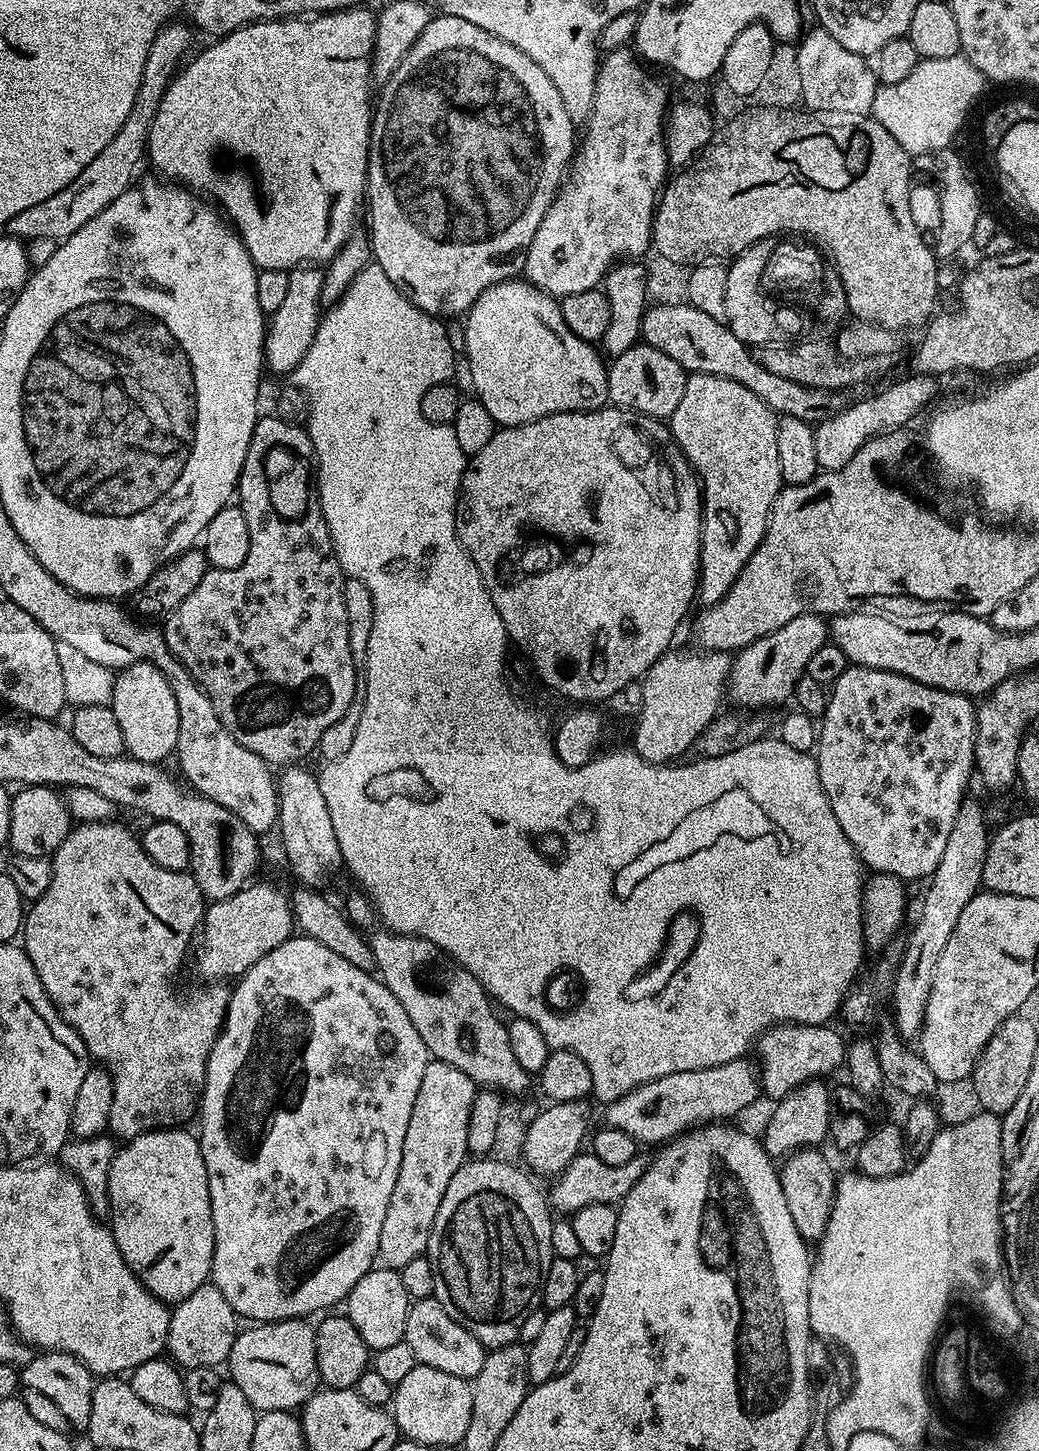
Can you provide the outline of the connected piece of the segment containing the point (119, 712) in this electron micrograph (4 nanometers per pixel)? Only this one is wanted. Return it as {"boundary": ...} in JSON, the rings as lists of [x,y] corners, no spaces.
{"boundary":[[[135,664],[129,668],[121,668],[115,673],[113,682],[113,698],[110,705],[114,710],[114,718],[118,718],[118,726],[122,729],[124,751],[133,760],[160,764],[171,757],[178,742],[178,702],[174,702],[174,690],[170,682],[153,664]]]}

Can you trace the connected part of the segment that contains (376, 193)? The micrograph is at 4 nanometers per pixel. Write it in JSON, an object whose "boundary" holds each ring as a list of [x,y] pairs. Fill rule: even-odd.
{"boundary":[[[443,14],[437,15],[426,26],[426,30],[422,30],[418,42],[414,42],[414,46],[410,46],[410,50],[406,54],[406,58],[402,58],[398,70],[394,70],[392,77],[379,89],[378,99],[374,104],[374,111],[372,113],[372,141],[368,147],[368,186],[366,189],[367,212],[369,208],[368,224],[372,227],[372,232],[370,231],[372,260],[378,266],[382,266],[386,278],[390,278],[390,282],[394,282],[397,290],[406,296],[414,306],[418,306],[422,311],[428,312],[437,318],[449,318],[448,316],[463,317],[468,309],[474,306],[476,299],[485,290],[490,286],[499,284],[501,280],[505,279],[506,272],[504,272],[503,266],[500,265],[500,259],[503,256],[510,255],[511,252],[518,251],[517,253],[519,253],[521,250],[527,249],[528,243],[534,238],[534,234],[538,230],[542,218],[548,213],[548,207],[552,205],[553,198],[560,191],[560,185],[565,183],[566,173],[574,155],[574,136],[572,140],[572,131],[574,131],[574,125],[570,114],[566,114],[566,106],[562,106],[562,98],[558,95],[558,89],[554,86],[554,82],[550,82],[546,70],[542,70],[542,66],[538,66],[538,62],[526,58],[526,54],[522,54],[522,50],[518,50],[518,46],[510,46],[510,42],[502,42],[502,38],[498,38],[494,34],[482,30],[482,26],[474,26],[474,22],[466,22],[466,18],[454,18],[453,16],[445,16]]]}

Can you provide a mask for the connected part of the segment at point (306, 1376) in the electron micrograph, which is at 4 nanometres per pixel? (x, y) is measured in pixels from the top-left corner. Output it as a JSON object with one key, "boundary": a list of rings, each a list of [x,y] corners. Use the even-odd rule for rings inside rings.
{"boundary":[[[304,1318],[260,1322],[237,1331],[226,1361],[231,1383],[246,1394],[257,1413],[299,1409],[321,1387],[316,1361],[316,1329]]]}

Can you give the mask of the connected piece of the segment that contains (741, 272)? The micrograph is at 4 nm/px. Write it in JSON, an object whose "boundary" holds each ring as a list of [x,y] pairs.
{"boundary":[[[767,236],[754,242],[727,265],[726,274],[726,323],[728,328],[743,344],[749,346],[784,346],[801,339],[799,323],[791,310],[784,311],[770,302],[763,285],[760,284],[770,250],[777,241]]]}

